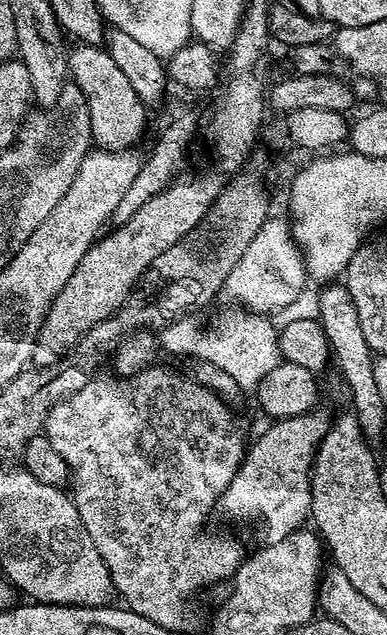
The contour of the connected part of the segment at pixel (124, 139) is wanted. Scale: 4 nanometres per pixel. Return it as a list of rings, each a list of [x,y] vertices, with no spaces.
[[[75,43],[68,52],[68,72],[72,82],[84,94],[90,108],[92,141],[99,149],[108,152],[125,152],[135,147],[134,143],[146,132],[147,105],[132,90],[128,78],[120,66],[112,62],[105,47],[96,44]]]

